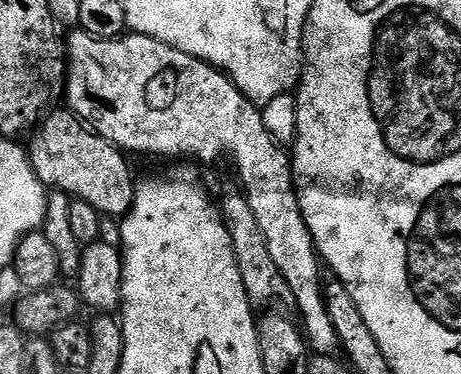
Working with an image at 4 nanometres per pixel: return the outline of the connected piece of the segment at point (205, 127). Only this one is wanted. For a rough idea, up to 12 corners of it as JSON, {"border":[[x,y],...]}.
{"border":[[65,40],[69,110],[123,153],[231,159],[315,356],[340,347],[292,159],[225,71]]}

